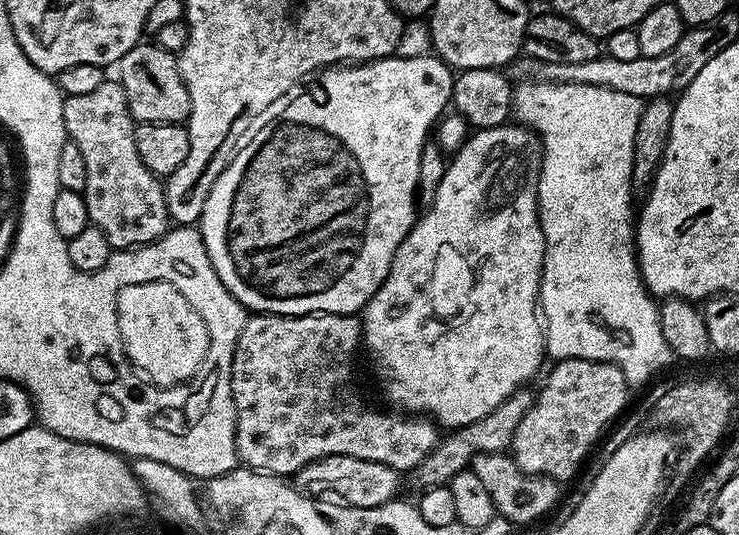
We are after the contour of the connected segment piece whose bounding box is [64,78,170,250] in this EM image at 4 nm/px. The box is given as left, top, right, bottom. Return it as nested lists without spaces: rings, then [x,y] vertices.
[[[105,78],[102,86],[98,86],[90,94],[64,97],[64,130],[67,139],[72,140],[74,146],[78,146],[78,151],[86,162],[86,186],[82,195],[86,202],[88,219],[91,227],[106,234],[106,242],[110,242],[113,250],[140,248],[144,244],[153,244],[154,241],[161,240],[170,228],[161,177],[146,170],[142,158],[138,158],[138,150],[134,146],[136,126],[137,123],[128,109],[124,88],[115,79]]]

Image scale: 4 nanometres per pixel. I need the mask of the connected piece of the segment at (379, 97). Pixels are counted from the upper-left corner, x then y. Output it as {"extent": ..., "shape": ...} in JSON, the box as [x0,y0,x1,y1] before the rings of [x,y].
{"extent":[198,54,454,316],"shape":[[[393,54],[381,60],[369,60],[363,64],[347,63],[343,66],[325,68],[319,73],[318,79],[320,79],[320,84],[314,85],[309,92],[304,92],[301,96],[293,95],[279,109],[281,112],[269,124],[261,123],[241,143],[232,161],[226,166],[226,170],[222,170],[214,186],[210,186],[206,206],[198,221],[200,236],[204,239],[206,246],[206,254],[210,254],[210,262],[222,286],[226,286],[226,290],[230,290],[230,294],[238,298],[240,305],[252,314],[311,316],[318,312],[333,312],[339,316],[346,316],[359,313],[368,305],[372,295],[382,286],[398,246],[412,229],[414,217],[418,212],[416,183],[422,146],[425,140],[429,139],[434,125],[441,116],[445,115],[449,107],[454,72],[435,54],[418,58],[406,58]]]}

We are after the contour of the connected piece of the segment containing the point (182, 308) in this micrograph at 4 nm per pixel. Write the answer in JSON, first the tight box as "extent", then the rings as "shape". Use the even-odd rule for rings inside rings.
{"extent":[116,280,209,388],"shape":[[[168,280],[126,286],[118,294],[116,313],[118,330],[129,362],[137,373],[143,374],[157,388],[186,384],[199,373],[206,358],[209,330],[203,311],[195,308],[180,293],[178,286]]]}

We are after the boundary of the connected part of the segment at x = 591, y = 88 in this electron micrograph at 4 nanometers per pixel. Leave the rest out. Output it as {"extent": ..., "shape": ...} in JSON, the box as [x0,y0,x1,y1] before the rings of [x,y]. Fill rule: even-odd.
{"extent":[512,79,674,390],"shape":[[[525,79],[515,85],[512,94],[512,111],[515,119],[540,137],[540,146],[544,150],[544,157],[540,160],[540,185],[536,198],[540,206],[540,229],[544,235],[544,265],[540,279],[538,311],[542,317],[547,355],[556,362],[570,359],[601,360],[603,364],[618,366],[626,378],[629,389],[632,390],[642,387],[647,380],[654,379],[668,363],[673,363],[674,360],[670,346],[666,346],[666,338],[662,338],[660,309],[657,301],[644,287],[644,280],[640,277],[640,263],[636,260],[634,204],[632,208],[632,195],[634,195],[632,159],[634,158],[634,130],[638,130],[641,107],[640,98],[598,85],[552,84],[550,81]]]}

